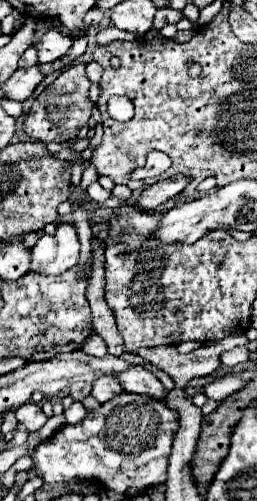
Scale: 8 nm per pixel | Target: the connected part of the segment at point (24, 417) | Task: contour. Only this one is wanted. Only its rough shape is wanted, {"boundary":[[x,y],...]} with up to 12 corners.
{"boundary":[[24,403],[16,411],[18,423],[38,431],[46,423],[40,405]]}

